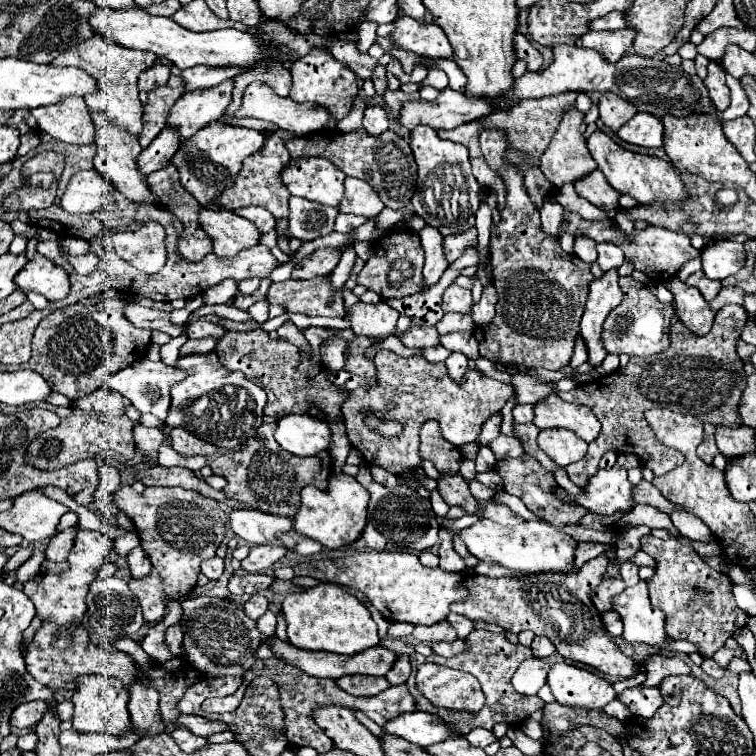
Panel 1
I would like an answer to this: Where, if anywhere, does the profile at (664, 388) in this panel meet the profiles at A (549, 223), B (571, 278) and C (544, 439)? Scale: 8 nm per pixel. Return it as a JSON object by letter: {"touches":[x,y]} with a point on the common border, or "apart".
{"A":"apart","B":"apart","C":{"touches":[580,459]}}

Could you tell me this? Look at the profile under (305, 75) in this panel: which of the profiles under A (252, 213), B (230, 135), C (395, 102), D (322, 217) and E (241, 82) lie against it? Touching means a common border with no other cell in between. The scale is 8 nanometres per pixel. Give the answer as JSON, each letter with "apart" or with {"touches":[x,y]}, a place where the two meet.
{"A":"apart","B":"apart","C":"apart","D":"apart","E":{"touches":[291,80]}}

